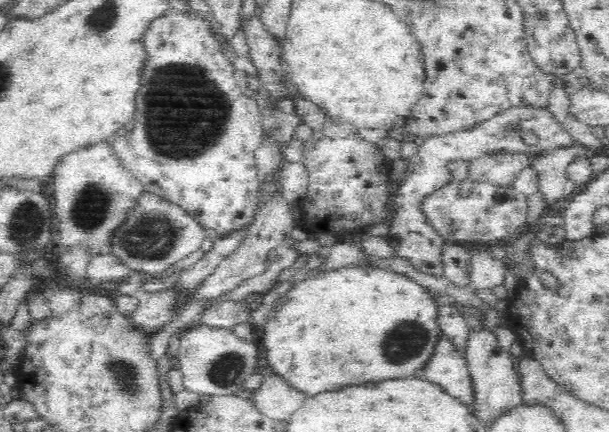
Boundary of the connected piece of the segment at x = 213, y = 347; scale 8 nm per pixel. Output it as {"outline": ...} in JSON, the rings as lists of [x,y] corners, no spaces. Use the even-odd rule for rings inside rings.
{"outline":[[[201,323],[191,326],[189,330],[178,335],[178,352],[173,358],[173,366],[182,372],[182,384],[188,392],[212,396],[236,395],[238,390],[244,389],[243,383],[246,379],[257,370],[258,350],[261,350],[258,343],[236,337],[229,328],[213,327]],[[222,358],[232,360],[232,366],[236,360],[242,362],[244,372],[240,376],[236,376],[234,380],[226,380],[224,384],[218,384],[212,374],[216,370],[216,362],[220,362]]]}

